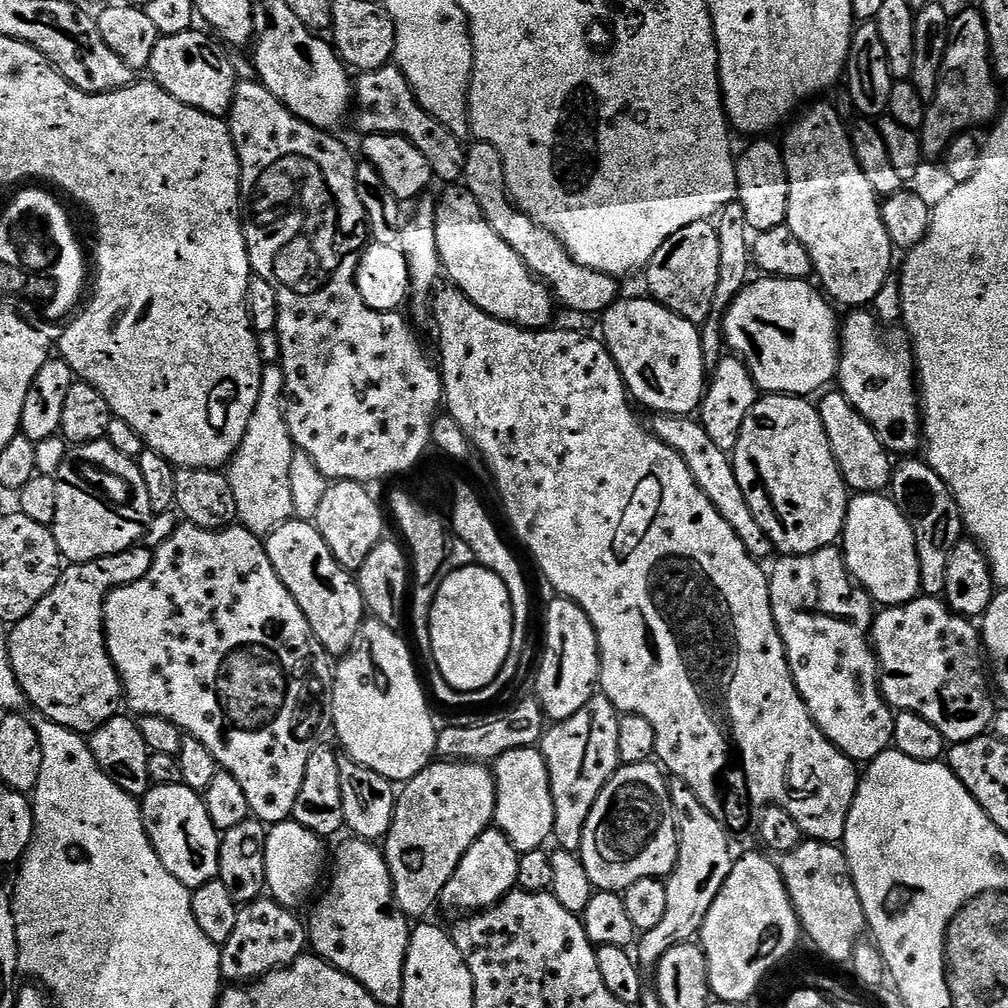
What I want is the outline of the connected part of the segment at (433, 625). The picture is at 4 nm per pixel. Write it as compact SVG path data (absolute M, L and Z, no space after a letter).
M473 566L457 568L447 573L444 581L439 581L436 595L430 603L432 613L428 619L430 642L432 643L432 658L438 662L438 670L442 670L442 678L455 692L480 692L502 670L512 645L512 599L498 574L488 568Z

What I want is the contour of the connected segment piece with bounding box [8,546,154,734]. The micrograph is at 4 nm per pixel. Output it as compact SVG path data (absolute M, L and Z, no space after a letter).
M137 546L135 548L127 548L124 552L118 554L110 554L103 556L97 560L91 560L85 564L69 563L67 567L61 571L58 582L54 586L54 590L50 590L50 594L46 594L46 598L42 598L42 602L38 602L38 606L34 606L32 613L26 618L22 618L19 622L11 625L8 634L8 661L14 670L14 674L18 678L18 686L20 687L23 699L28 699L30 703L36 707L35 711L39 715L45 716L48 720L58 722L58 726L66 726L72 732L81 734L91 734L97 732L110 717L117 715L119 704L122 704L122 689L120 687L120 676L116 672L116 667L112 664L112 659L108 653L108 647L104 641L104 602L108 599L109 592L113 588L120 588L123 584L133 584L138 582L138 578L142 578L150 570L152 565L153 549L145 546Z

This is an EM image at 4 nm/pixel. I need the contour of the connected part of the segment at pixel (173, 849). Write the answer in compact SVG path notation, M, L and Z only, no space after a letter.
M184 783L178 786L152 786L142 798L142 811L148 837L162 866L166 866L166 870L170 870L182 886L195 890L219 877L222 836L214 822L210 822L201 793L190 790Z

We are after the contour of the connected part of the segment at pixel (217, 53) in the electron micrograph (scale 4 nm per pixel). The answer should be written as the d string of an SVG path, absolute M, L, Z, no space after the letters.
M193 30L161 36L154 46L154 54L150 54L147 71L152 72L154 83L166 90L166 94L178 98L178 102L211 116L224 118L232 110L238 75L231 58L223 52L225 49L207 31L204 32Z

